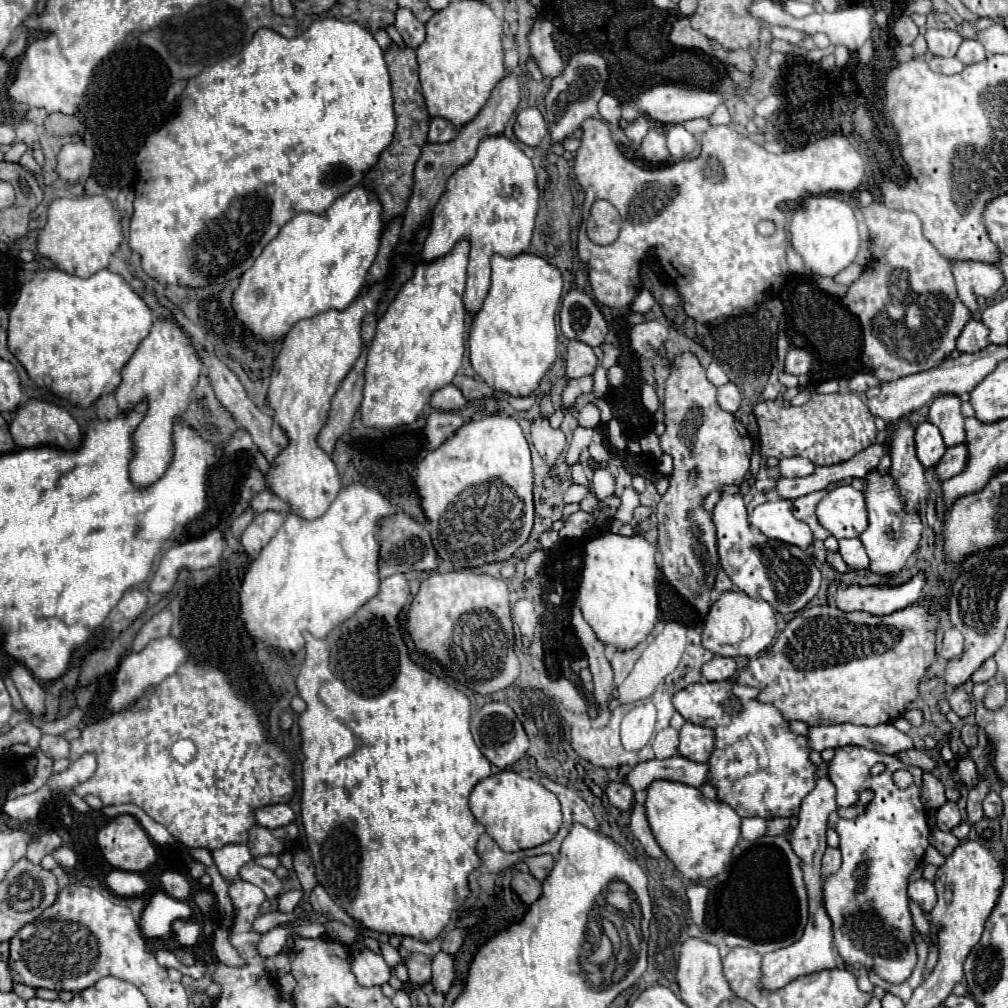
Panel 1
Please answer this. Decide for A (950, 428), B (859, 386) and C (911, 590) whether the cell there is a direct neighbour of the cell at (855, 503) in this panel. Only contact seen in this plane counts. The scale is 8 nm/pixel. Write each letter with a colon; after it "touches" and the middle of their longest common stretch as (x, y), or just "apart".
A: apart
B: apart
C: apart

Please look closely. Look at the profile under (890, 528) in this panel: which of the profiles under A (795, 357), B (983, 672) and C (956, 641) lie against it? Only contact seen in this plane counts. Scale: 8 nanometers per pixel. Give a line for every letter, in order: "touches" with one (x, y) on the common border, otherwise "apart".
A: apart
B: apart
C: apart

